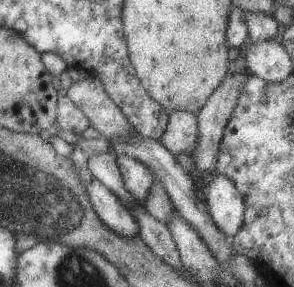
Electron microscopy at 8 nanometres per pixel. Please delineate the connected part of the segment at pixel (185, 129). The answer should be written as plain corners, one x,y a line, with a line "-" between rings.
171,111
159,143
173,157
177,157
179,153
189,155
193,151
195,139
197,139
197,115
189,111

